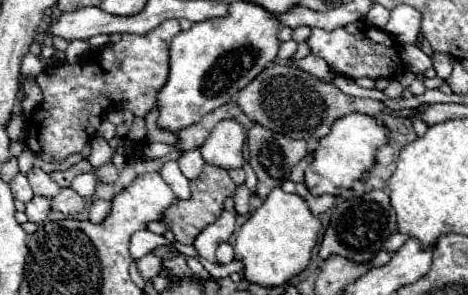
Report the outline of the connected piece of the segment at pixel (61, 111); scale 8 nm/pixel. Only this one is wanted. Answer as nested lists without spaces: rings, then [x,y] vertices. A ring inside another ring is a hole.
[[[166,20],[148,34],[124,34],[120,42],[108,44],[108,50],[102,48],[80,64],[64,62],[58,68],[44,70],[36,78],[44,100],[30,118],[28,148],[42,160],[62,162],[98,134],[106,110],[124,108],[144,118],[154,108],[156,92],[166,84],[168,46],[180,30],[178,20]]]

